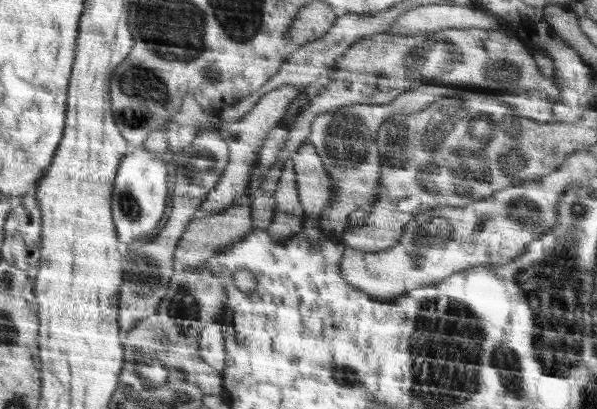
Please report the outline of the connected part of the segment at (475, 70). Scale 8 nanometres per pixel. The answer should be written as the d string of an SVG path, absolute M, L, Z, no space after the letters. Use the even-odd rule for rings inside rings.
M451 28L408 36L380 33L353 44L336 60L336 68L325 87L295 118L283 147L277 152L275 163L264 175L261 193L274 195L277 205L275 219L265 229L266 232L274 239L285 240L303 227L305 211L300 204L293 157L307 143L317 116L351 104L385 105L397 95L403 95L407 89L433 81L433 77L441 77L445 85L485 85L497 89L499 95L504 91L523 93L528 89L538 89L557 97L558 87L537 69L532 54L529 45L508 29Z

